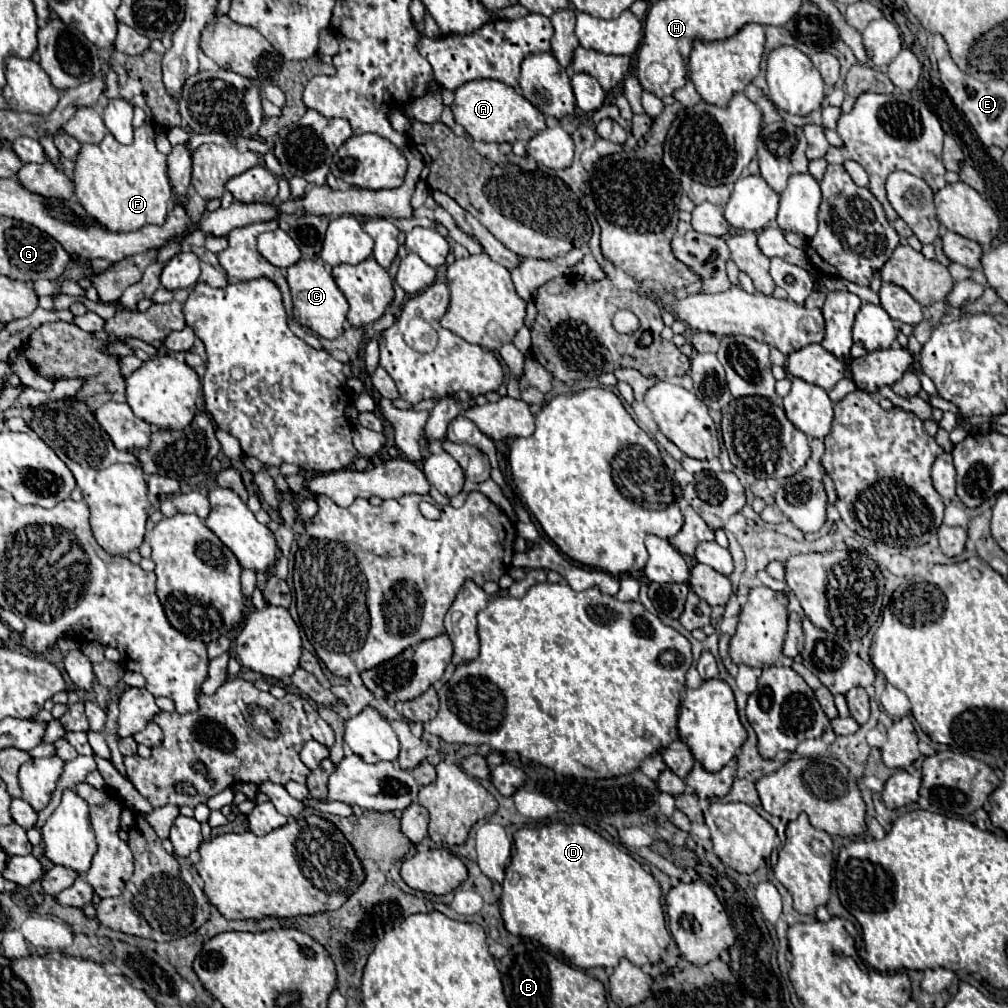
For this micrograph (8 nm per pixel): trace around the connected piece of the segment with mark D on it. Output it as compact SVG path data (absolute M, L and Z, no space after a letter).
M562 822L550 823L534 827L534 829L518 829L514 833L514 855L510 865L506 867L505 878L502 883L502 897L500 897L500 909L502 909L502 919L506 929L512 935L520 935L520 937L530 937L534 941L540 941L544 947L548 947L554 955L562 956L568 959L572 965L580 967L580 969L590 969L590 967L604 967L604 969L614 969L618 965L618 961L622 957L626 957L628 961L632 961L634 965L642 967L646 963L658 963L662 957L662 951L666 949L668 941L670 941L670 933L666 931L664 925L664 911L662 911L662 893L660 893L660 885L656 883L656 879L644 871L644 867L632 859L628 853L624 853L622 849L618 849L614 843L606 841L604 837L600 837L598 833L594 833L592 829L581 824L568 825Z

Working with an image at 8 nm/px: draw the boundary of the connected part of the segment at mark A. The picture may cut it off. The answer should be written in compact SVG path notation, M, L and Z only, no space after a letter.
M492 79L468 81L466 85L458 87L456 99L450 109L454 113L456 123L460 123L472 139L484 141L484 143L528 141L536 133L546 129L544 115L530 101L526 101L512 87L508 87L500 81L492 81Z

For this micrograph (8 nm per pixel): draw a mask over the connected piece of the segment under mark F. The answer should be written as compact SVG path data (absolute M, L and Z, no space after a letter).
M142 125L134 129L134 143L120 145L110 133L96 145L82 145L82 151L76 159L74 187L80 205L92 215L98 223L104 223L108 231L136 231L144 225L160 225L168 217L168 205L172 199L172 187L166 175L166 155L156 149L154 129Z

